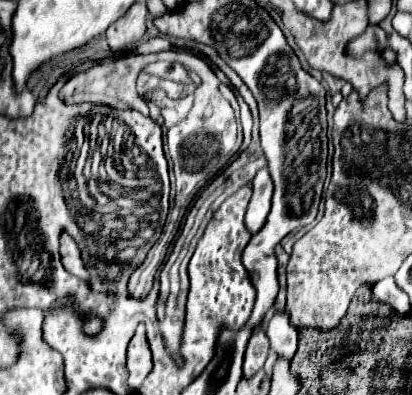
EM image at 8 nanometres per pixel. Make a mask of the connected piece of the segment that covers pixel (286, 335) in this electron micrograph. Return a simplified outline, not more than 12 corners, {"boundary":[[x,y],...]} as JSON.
{"boundary":[[276,313],[266,327],[270,347],[278,357],[292,359],[298,329],[288,313]]}

